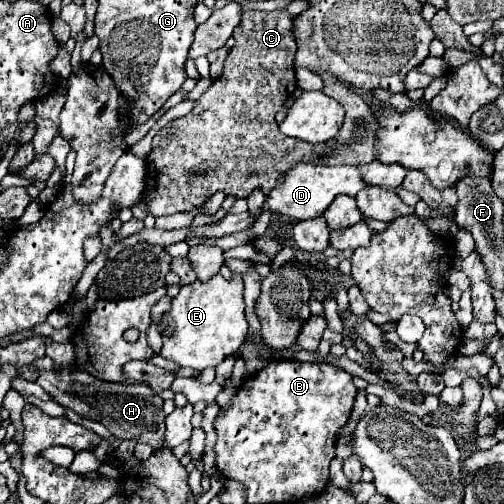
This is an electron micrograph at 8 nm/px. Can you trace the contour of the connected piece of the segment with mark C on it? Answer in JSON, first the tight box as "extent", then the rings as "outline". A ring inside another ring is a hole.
{"extent":[143,9,377,217],"outline":[[[284,9],[243,11],[241,23],[233,31],[237,43],[229,49],[221,77],[215,79],[189,115],[175,121],[177,131],[173,135],[161,129],[153,137],[153,151],[147,157],[149,177],[143,191],[143,197],[149,199],[149,213],[161,217],[191,211],[217,191],[247,197],[253,189],[261,187],[267,195],[277,179],[299,161],[319,165],[363,165],[377,159],[375,109],[361,95],[352,93],[346,84],[325,72],[319,73],[324,83],[323,93],[339,101],[345,109],[343,127],[337,137],[311,145],[279,131],[275,115],[285,99],[293,94],[289,93],[288,86],[293,84],[291,90],[297,89],[293,63],[297,44],[292,26],[293,16]]]}

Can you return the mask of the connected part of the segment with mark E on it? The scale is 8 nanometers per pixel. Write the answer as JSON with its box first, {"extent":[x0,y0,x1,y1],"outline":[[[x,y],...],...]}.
{"extent":[161,275,247,371],"outline":[[[221,275],[211,277],[207,283],[195,281],[191,285],[183,285],[179,295],[171,299],[171,309],[163,315],[161,327],[167,331],[169,327],[175,327],[169,335],[163,333],[163,347],[161,347],[161,357],[173,361],[179,367],[191,367],[195,371],[203,371],[207,367],[217,367],[227,355],[233,355],[239,351],[245,335],[247,335],[247,319],[245,319],[245,303],[243,303],[243,279],[233,277],[233,279],[223,279]]]}

